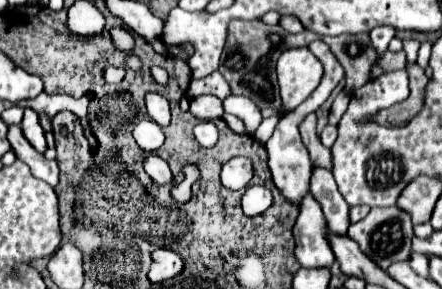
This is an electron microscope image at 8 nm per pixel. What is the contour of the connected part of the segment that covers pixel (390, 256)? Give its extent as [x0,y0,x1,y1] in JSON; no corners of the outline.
[347,206,413,270]

